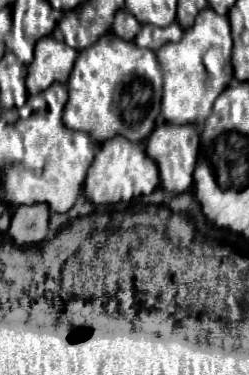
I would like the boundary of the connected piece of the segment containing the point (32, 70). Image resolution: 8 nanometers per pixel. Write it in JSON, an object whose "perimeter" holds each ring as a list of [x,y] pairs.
{"perimeter":[[[45,36],[35,44],[35,58],[27,70],[29,94],[39,94],[53,82],[65,84],[73,70],[77,50],[65,42],[57,42],[53,36]]]}

